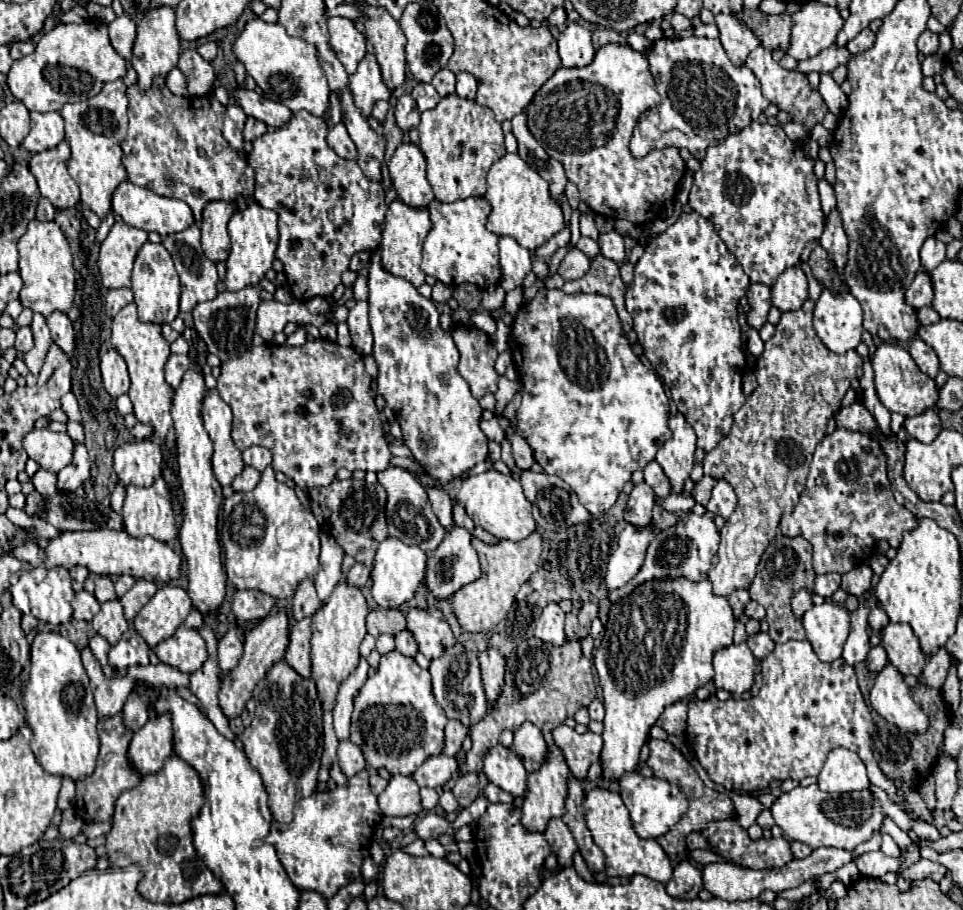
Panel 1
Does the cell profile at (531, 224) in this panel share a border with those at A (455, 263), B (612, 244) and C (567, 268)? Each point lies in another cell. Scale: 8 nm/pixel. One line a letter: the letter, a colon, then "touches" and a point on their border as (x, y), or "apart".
A: touches (488, 216)
B: apart
C: apart

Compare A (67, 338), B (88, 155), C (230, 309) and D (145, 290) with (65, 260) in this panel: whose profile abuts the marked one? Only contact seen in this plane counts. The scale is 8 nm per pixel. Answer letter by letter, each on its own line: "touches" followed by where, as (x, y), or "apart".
A: touches (56, 311)
B: apart
C: apart
D: apart

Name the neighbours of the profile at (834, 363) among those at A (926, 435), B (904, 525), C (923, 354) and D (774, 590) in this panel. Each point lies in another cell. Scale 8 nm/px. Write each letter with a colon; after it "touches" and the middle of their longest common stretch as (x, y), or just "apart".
A: apart
B: touches (804, 484)
C: apart
D: touches (758, 563)

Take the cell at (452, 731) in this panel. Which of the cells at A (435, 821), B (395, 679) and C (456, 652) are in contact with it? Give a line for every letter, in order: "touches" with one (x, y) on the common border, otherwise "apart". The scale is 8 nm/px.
A: apart
B: touches (444, 737)
C: touches (459, 720)

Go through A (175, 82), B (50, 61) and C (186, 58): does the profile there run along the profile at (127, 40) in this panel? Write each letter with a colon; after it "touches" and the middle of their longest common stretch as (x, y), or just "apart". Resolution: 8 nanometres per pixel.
A: apart
B: touches (114, 47)
C: apart

